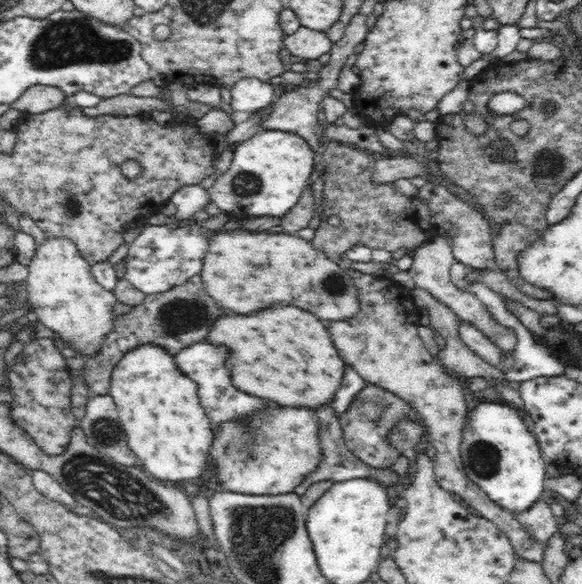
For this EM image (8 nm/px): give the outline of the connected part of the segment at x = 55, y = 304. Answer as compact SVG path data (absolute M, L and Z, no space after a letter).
M72 240L42 241L28 269L28 301L42 327L52 330L69 354L94 357L102 348L104 338L114 330L116 295L99 285L90 272L90 264L80 258Z

